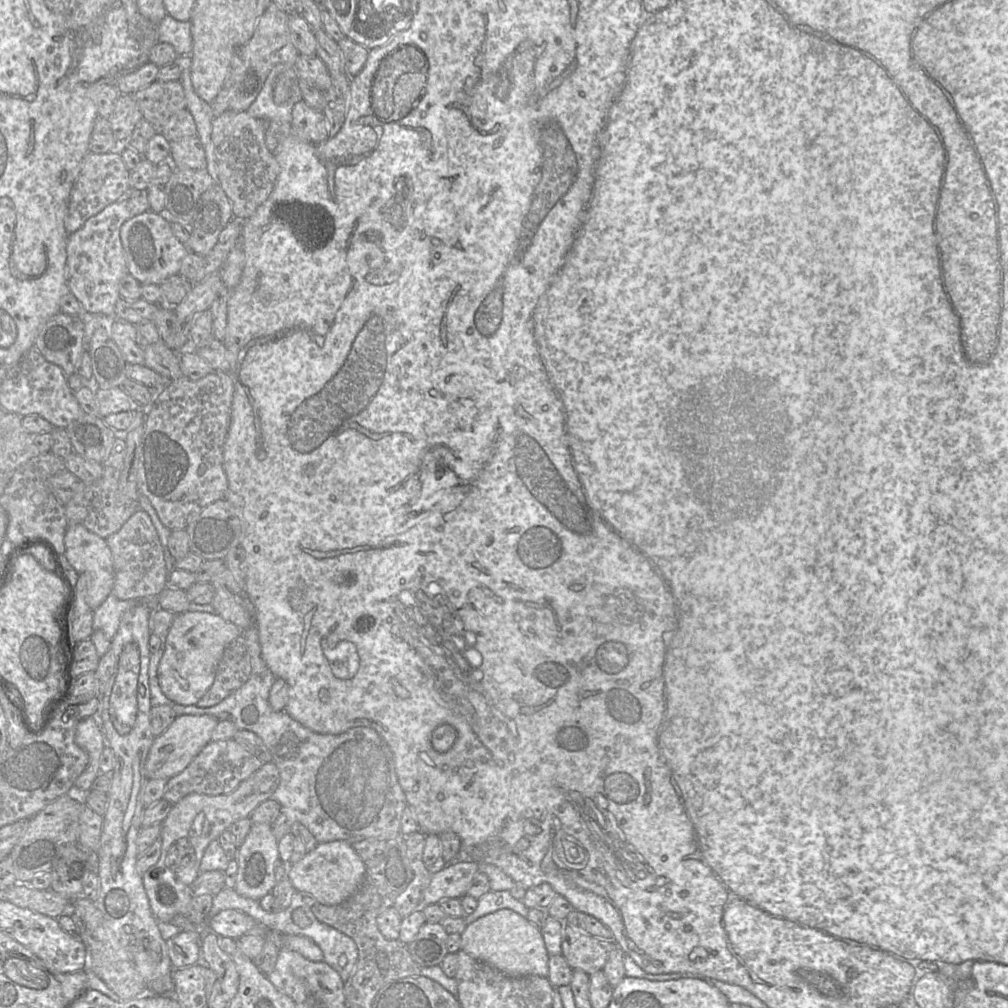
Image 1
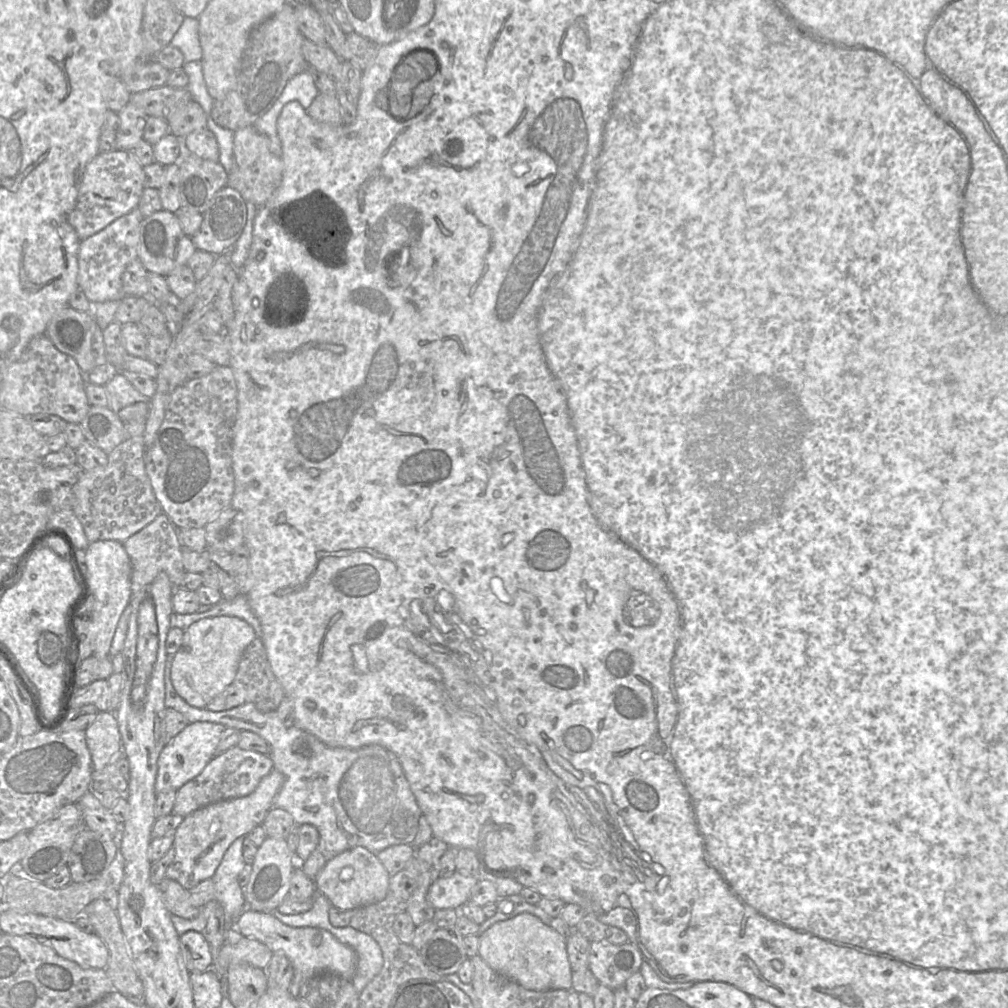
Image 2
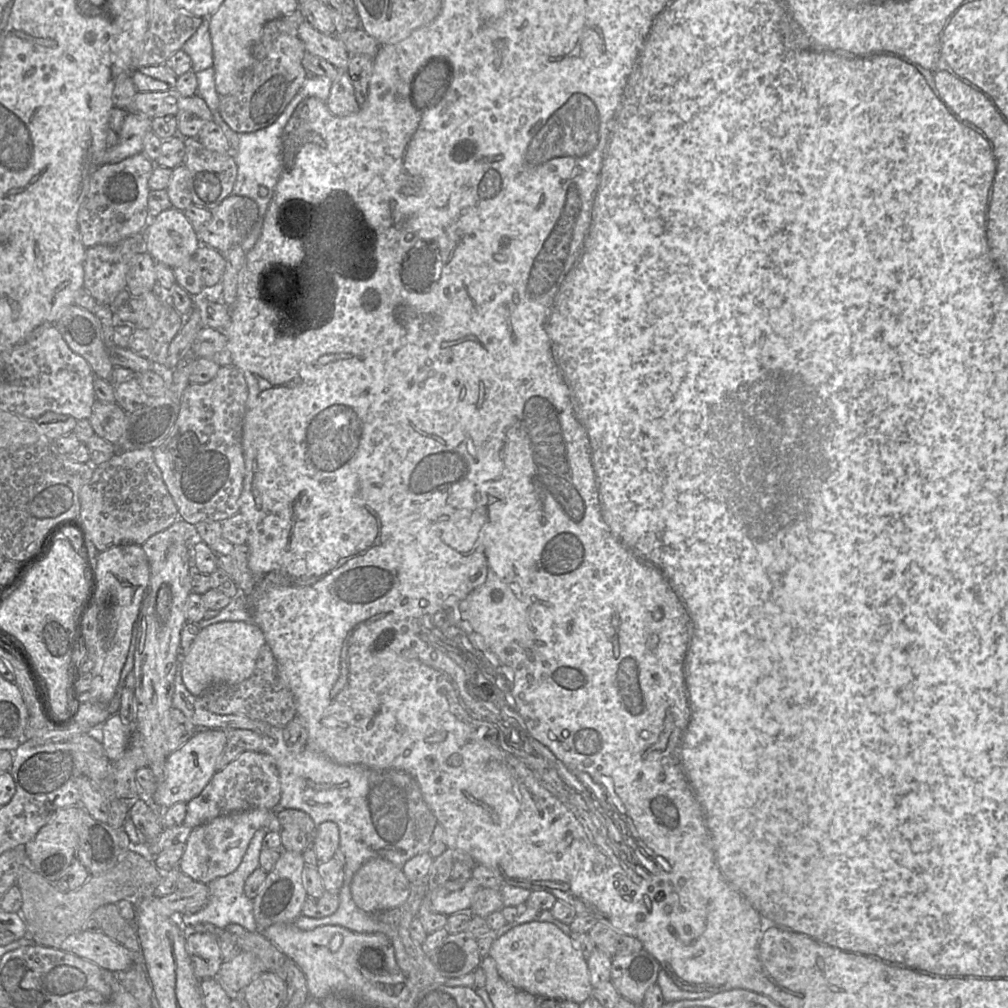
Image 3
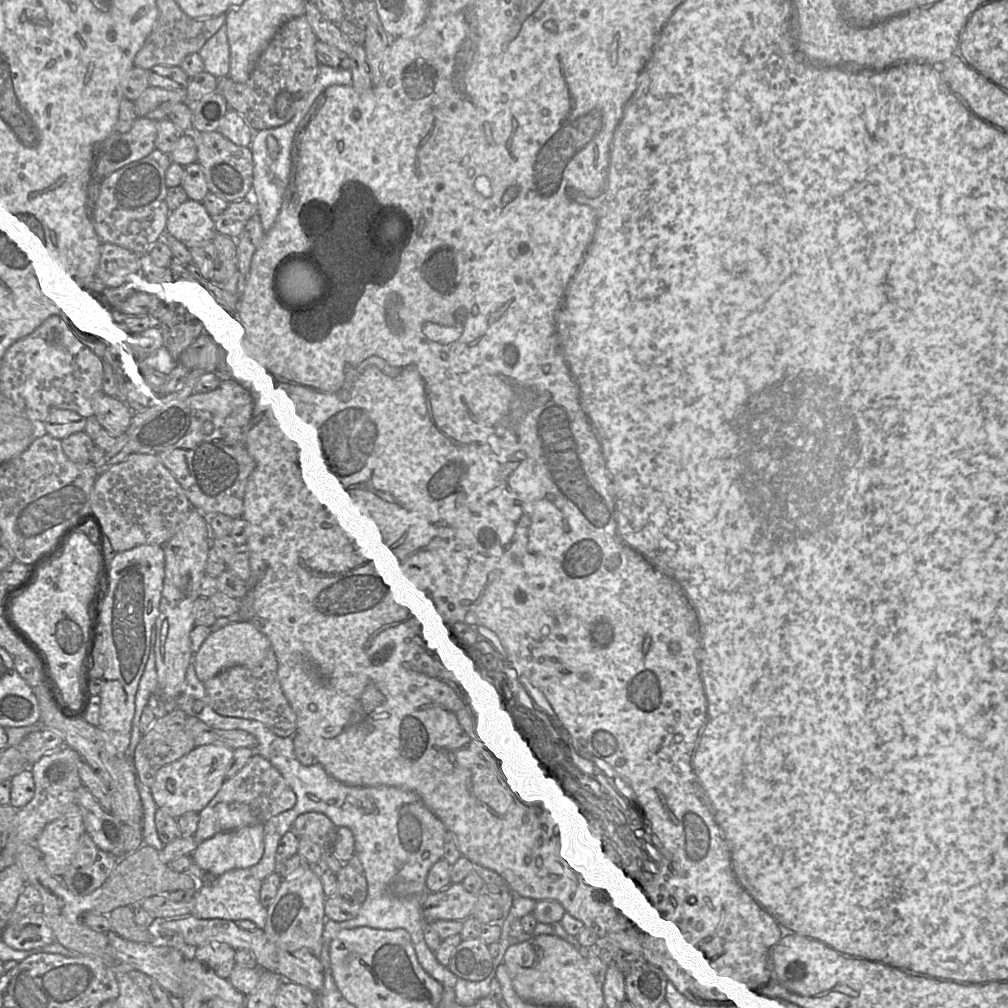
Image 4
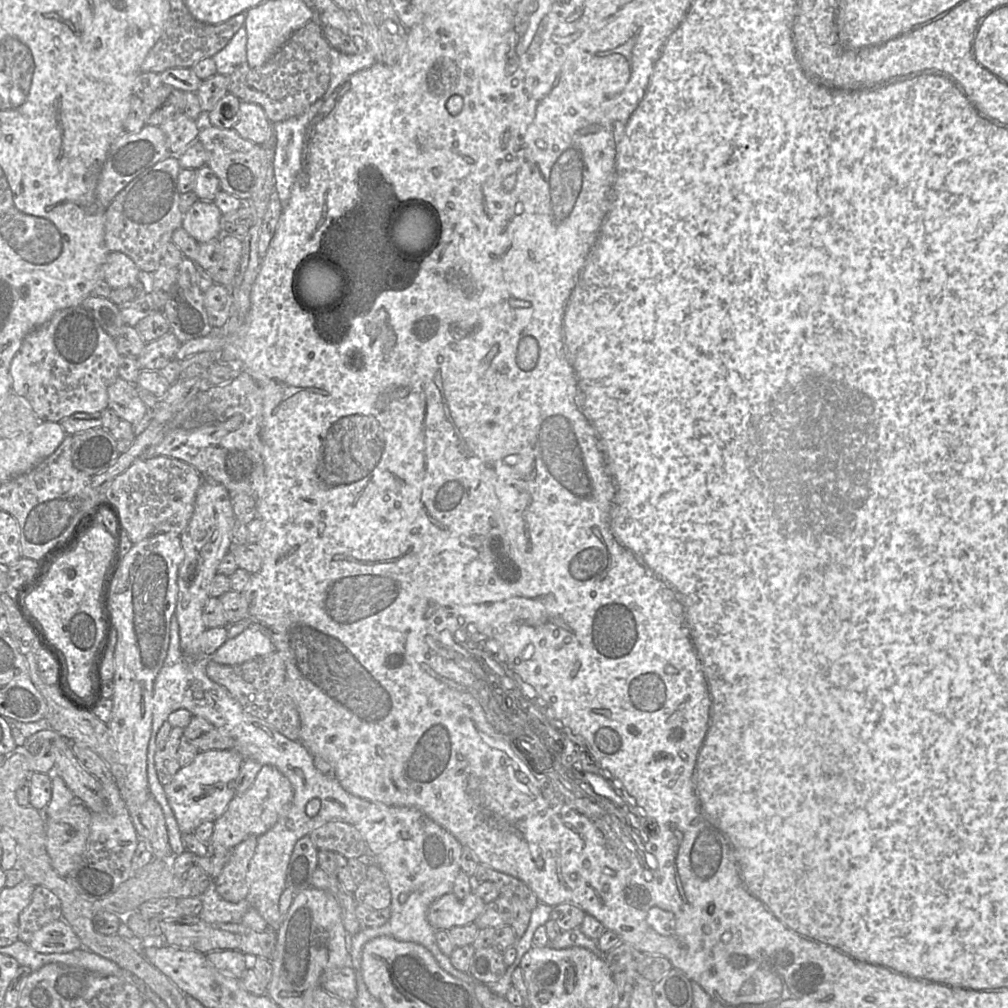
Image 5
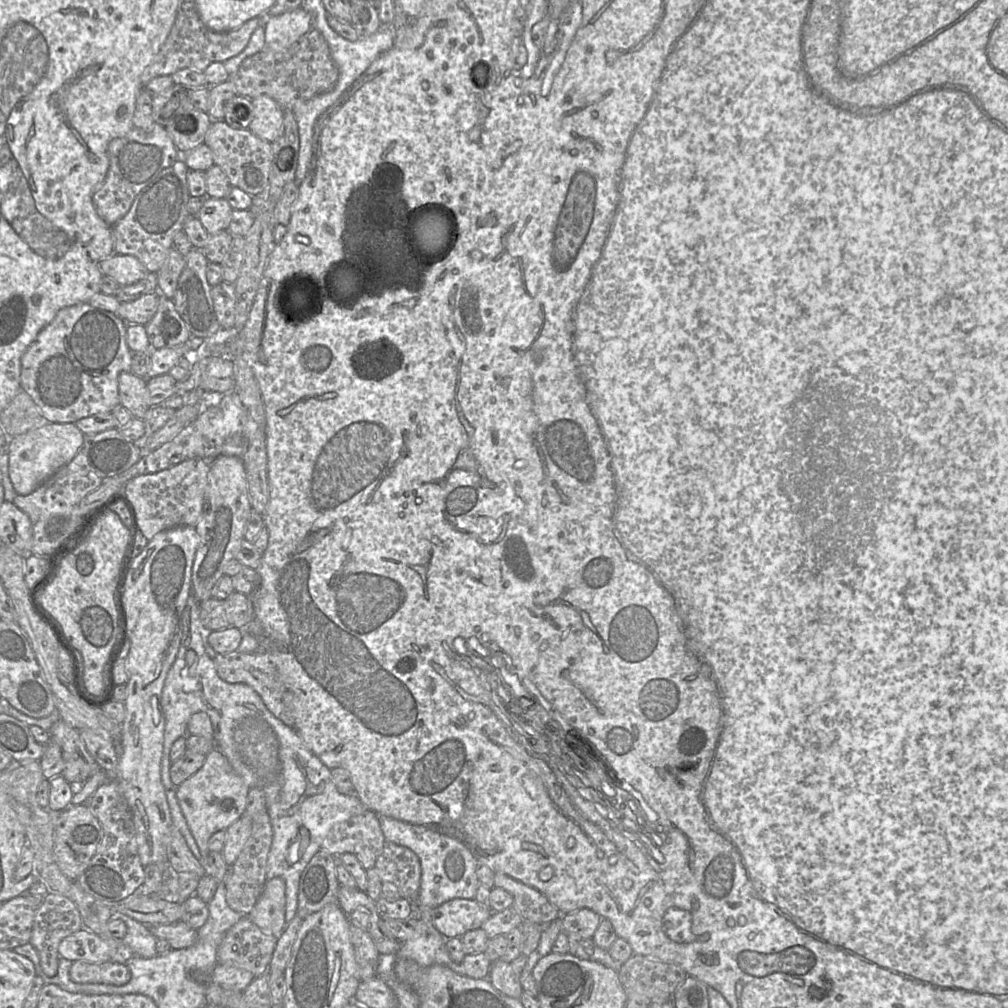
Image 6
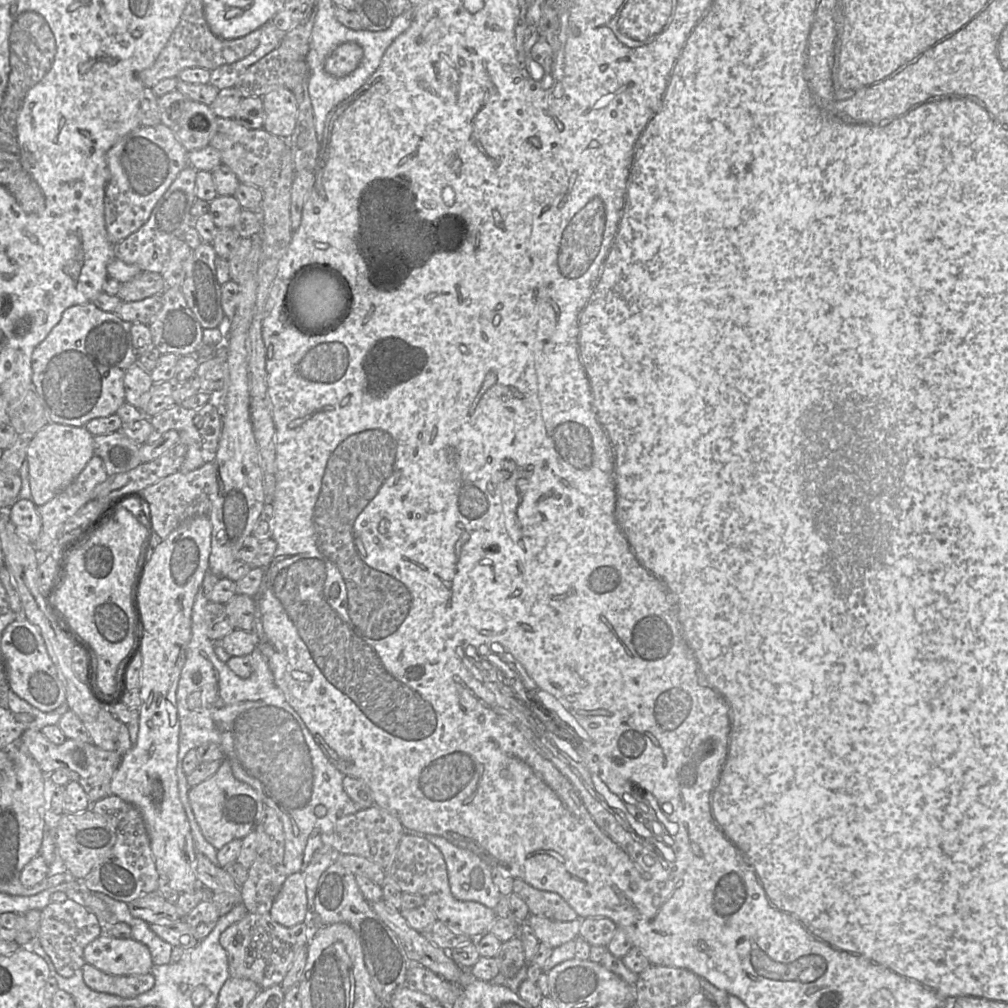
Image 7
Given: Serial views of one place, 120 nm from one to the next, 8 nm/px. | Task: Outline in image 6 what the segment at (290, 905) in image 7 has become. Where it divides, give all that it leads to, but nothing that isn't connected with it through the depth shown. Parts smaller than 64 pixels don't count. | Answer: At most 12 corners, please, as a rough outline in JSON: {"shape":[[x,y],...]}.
{"shape":[[267,881],[247,917],[279,936],[286,926],[286,885]]}

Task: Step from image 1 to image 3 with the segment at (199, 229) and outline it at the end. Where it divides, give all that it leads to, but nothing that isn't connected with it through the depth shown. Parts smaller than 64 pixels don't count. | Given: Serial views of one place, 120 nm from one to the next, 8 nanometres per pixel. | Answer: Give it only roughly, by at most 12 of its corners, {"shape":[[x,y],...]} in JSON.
{"shape":[[231,194],[198,237],[225,253],[250,234],[258,206]]}

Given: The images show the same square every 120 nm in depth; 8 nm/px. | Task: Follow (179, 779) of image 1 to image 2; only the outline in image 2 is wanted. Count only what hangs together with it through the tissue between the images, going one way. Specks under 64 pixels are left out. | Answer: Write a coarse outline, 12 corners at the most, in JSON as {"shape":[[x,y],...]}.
{"shape":[[232,747],[176,791],[184,818],[248,796],[273,768],[269,755]]}

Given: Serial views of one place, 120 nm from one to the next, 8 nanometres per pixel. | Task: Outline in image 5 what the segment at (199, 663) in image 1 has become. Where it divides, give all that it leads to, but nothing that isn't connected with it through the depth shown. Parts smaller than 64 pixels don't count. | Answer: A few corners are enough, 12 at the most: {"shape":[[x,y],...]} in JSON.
{"shape":[[249,627],[228,638],[210,661],[237,665],[275,651],[270,637]]}

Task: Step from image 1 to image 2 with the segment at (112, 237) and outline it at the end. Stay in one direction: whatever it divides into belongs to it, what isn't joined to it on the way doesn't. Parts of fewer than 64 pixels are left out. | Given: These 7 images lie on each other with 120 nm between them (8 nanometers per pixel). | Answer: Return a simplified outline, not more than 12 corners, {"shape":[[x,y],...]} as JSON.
{"shape":[[135,208],[80,241],[77,285],[91,304],[121,300],[137,258]]}

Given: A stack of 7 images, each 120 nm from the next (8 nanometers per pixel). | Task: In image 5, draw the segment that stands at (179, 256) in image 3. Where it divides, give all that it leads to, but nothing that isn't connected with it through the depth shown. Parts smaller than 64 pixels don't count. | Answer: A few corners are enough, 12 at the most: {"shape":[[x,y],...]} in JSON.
{"shape":[[213,201],[195,202],[183,228],[199,244],[222,235]]}

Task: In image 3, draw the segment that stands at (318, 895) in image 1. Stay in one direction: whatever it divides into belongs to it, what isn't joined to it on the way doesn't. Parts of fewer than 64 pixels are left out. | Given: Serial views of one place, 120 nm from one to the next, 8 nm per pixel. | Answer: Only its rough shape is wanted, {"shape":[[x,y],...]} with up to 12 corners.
{"shape":[[384,858],[352,876],[351,896],[376,913],[402,905],[411,882]]}

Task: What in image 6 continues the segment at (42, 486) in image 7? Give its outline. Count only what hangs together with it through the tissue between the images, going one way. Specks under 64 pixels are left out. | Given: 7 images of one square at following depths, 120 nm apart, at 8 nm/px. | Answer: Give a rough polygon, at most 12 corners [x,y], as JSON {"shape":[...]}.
{"shape":[[44,423],[9,438],[8,474],[28,495],[69,463],[84,434]]}

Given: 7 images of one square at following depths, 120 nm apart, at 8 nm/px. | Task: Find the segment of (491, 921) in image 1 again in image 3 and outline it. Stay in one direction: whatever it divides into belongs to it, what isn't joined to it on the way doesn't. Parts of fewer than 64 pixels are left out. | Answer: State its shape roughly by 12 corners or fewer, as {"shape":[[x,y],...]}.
{"shape":[[549,922],[515,925],[489,956],[520,990],[592,998],[587,955]]}

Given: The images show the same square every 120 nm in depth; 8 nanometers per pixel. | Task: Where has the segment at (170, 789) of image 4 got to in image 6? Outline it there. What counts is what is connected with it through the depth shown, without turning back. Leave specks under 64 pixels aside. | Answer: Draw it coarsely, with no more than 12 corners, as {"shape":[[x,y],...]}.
{"shape":[[218,747],[177,786],[201,858],[249,789]]}

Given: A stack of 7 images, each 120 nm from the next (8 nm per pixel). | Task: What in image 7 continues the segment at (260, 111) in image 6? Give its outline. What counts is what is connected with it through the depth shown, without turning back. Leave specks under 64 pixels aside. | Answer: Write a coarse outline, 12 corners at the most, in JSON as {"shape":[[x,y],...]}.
{"shape":[[277,88],[261,98],[263,129],[279,138],[295,130],[294,93]]}

